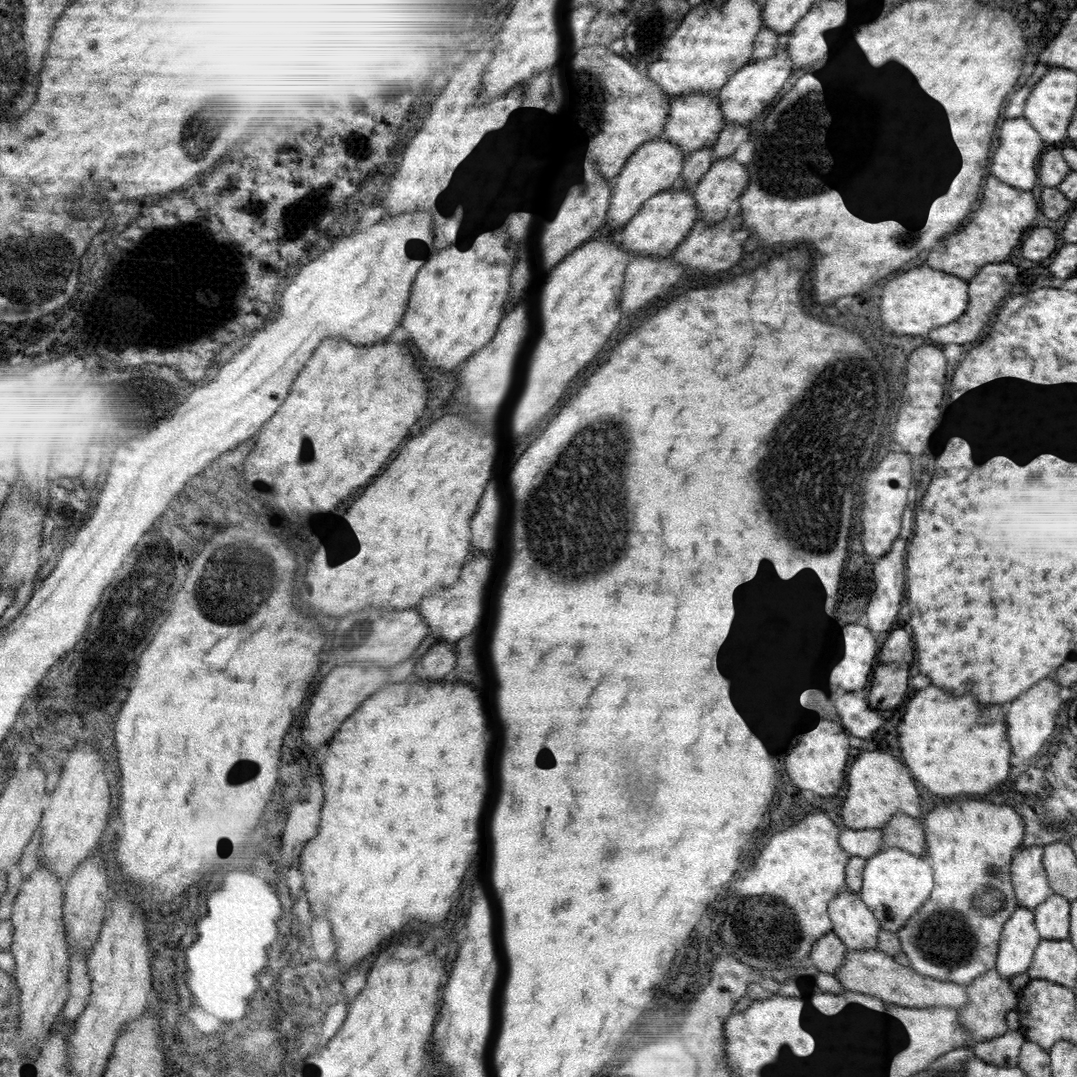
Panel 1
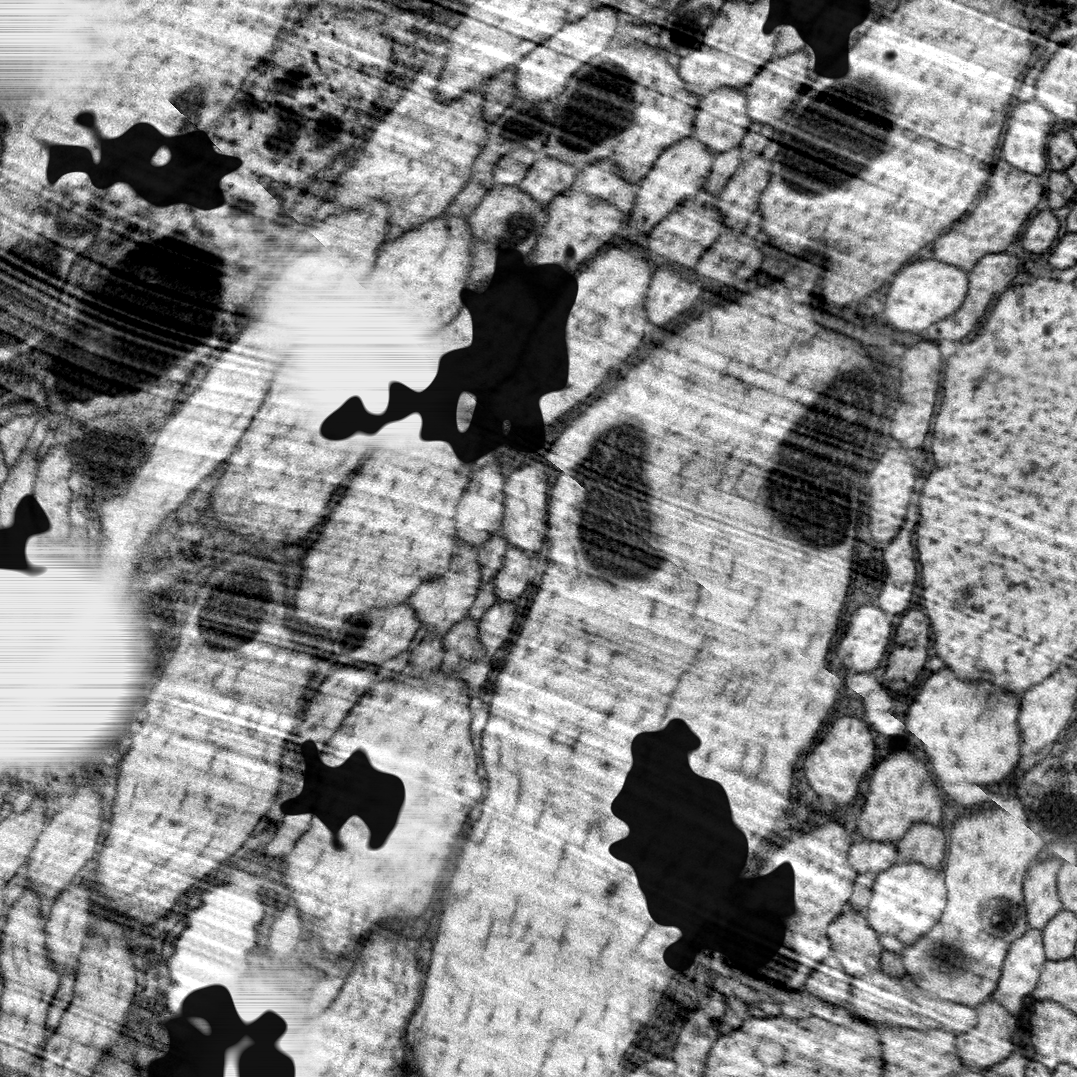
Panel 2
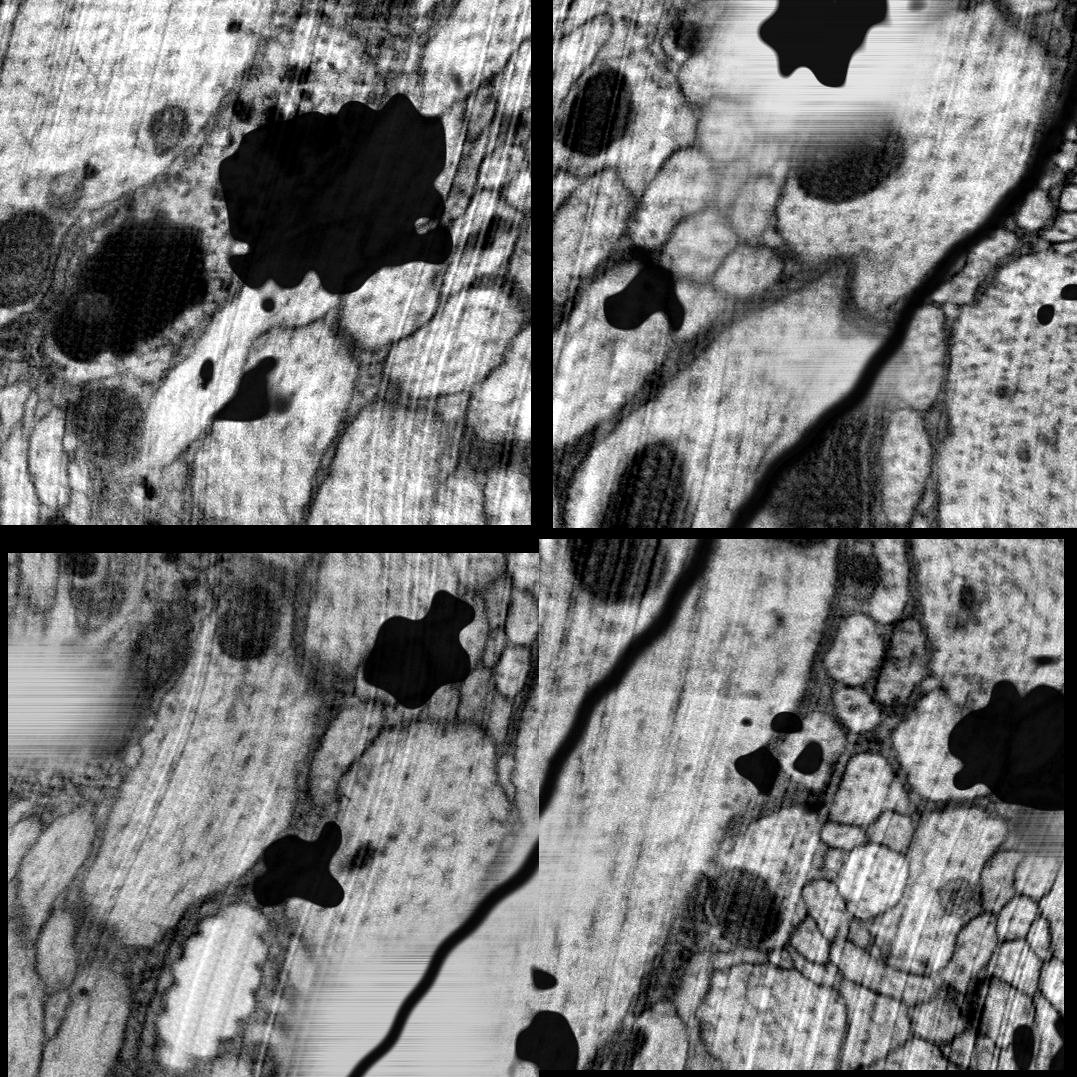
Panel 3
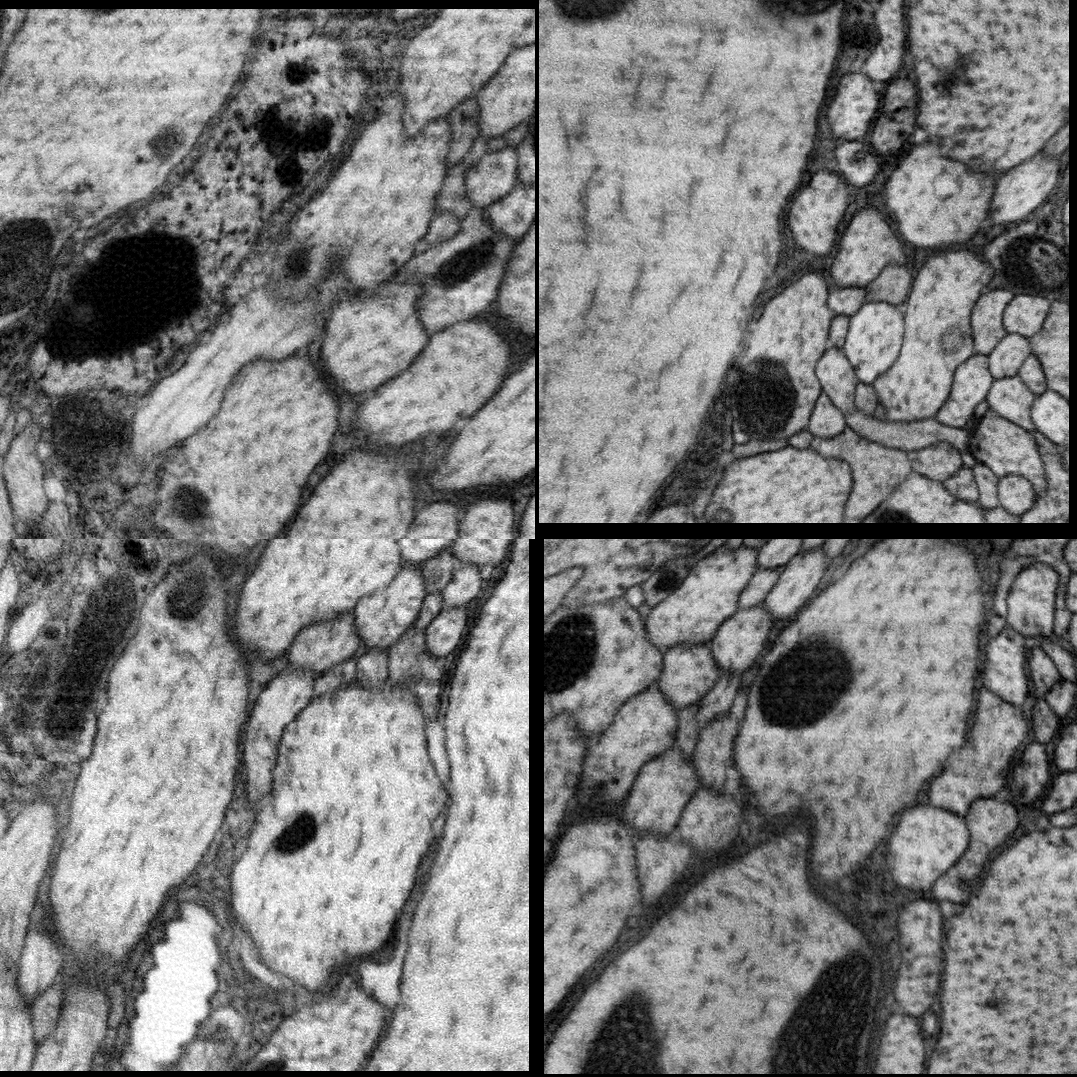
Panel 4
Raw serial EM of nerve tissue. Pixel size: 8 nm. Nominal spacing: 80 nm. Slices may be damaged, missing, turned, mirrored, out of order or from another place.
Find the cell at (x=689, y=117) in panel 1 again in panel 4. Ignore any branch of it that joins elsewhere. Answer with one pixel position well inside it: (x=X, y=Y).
(x=689, y=671)

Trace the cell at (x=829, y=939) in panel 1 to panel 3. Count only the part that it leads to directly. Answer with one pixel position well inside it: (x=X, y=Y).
(x=810, y=942)

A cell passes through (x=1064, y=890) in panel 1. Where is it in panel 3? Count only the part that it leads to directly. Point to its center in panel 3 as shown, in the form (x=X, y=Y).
(x=1036, y=874)

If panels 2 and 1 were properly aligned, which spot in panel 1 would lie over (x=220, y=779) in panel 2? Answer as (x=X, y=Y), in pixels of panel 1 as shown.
(x=216, y=769)

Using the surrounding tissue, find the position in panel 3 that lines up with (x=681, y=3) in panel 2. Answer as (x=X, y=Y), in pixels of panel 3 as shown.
(x=685, y=2)

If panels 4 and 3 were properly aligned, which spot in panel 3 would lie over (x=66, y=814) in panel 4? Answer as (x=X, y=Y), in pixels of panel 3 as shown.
(x=94, y=833)

